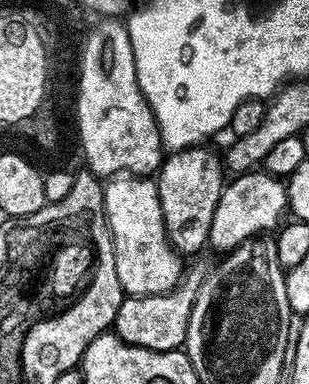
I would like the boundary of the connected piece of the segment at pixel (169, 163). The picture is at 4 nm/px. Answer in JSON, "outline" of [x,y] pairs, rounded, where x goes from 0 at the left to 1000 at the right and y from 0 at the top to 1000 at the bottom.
{"outline":[[[680,380],[579,385],[553,393],[528,414],[524,435],[505,451],[505,477],[518,505],[518,547],[531,557],[537,607],[550,641],[579,661],[641,656],[670,643],[686,599],[686,557],[699,557],[699,526],[725,487],[718,448],[725,417]]]}

